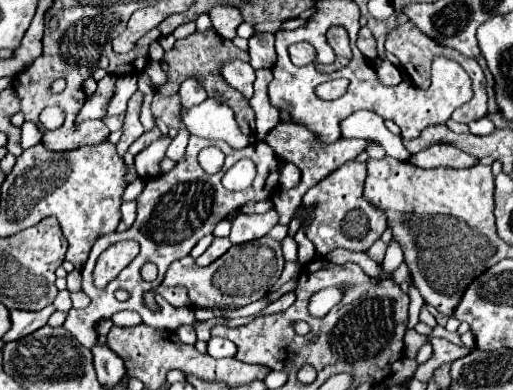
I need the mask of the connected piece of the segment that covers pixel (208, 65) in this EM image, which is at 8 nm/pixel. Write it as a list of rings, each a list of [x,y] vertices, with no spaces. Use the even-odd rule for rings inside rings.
[[[196,31],[194,35],[176,41],[176,45],[174,45],[170,51],[164,53],[160,65],[162,65],[162,69],[164,69],[164,73],[166,73],[168,79],[166,79],[164,85],[156,87],[156,93],[162,95],[162,97],[172,97],[172,95],[178,93],[180,85],[182,85],[186,79],[194,77],[194,79],[198,79],[200,85],[206,89],[208,97],[212,95],[214,99],[220,99],[222,103],[226,103],[226,105],[234,111],[236,121],[238,121],[238,127],[240,127],[240,131],[242,131],[244,135],[254,135],[256,125],[254,125],[254,111],[252,111],[252,107],[250,107],[248,101],[246,101],[234,87],[230,87],[230,85],[222,79],[222,75],[220,75],[222,65],[224,65],[226,61],[232,61],[232,59],[248,61],[248,53],[236,49],[236,47],[232,45],[232,41],[220,37],[216,31],[208,31],[208,33],[198,33],[198,31]]]

